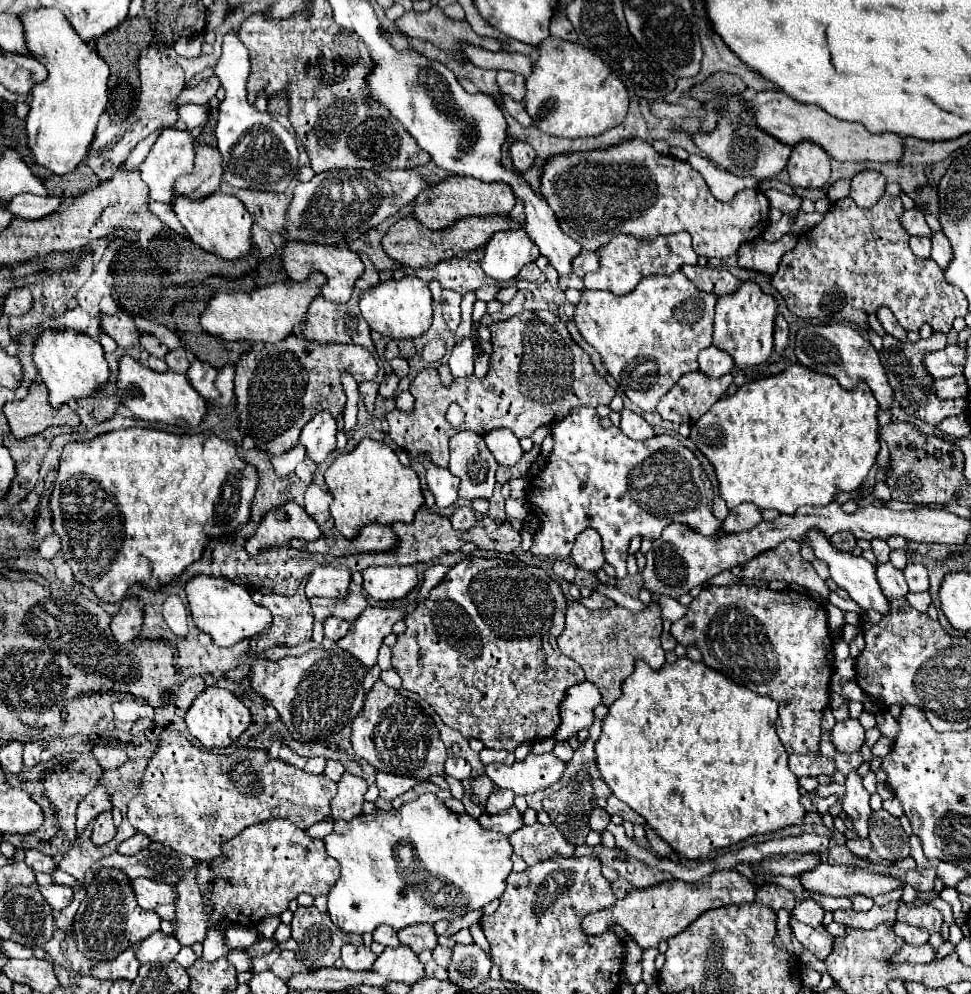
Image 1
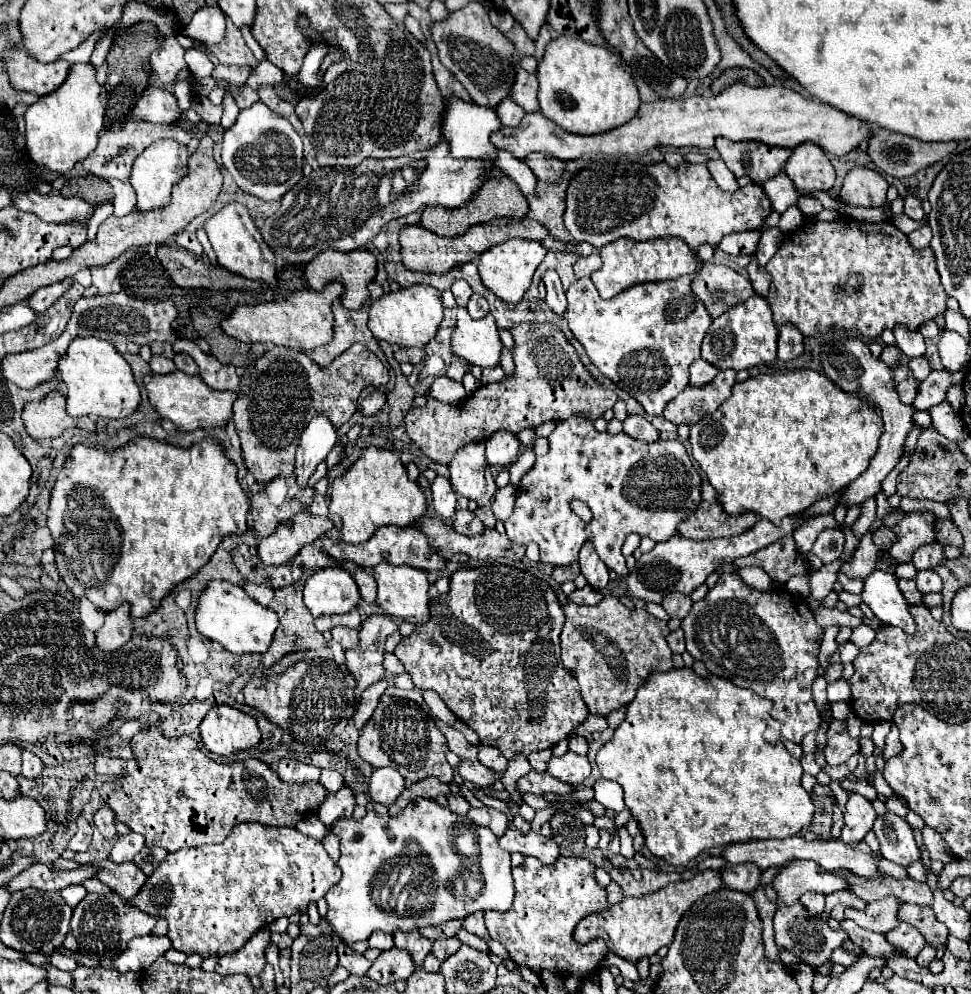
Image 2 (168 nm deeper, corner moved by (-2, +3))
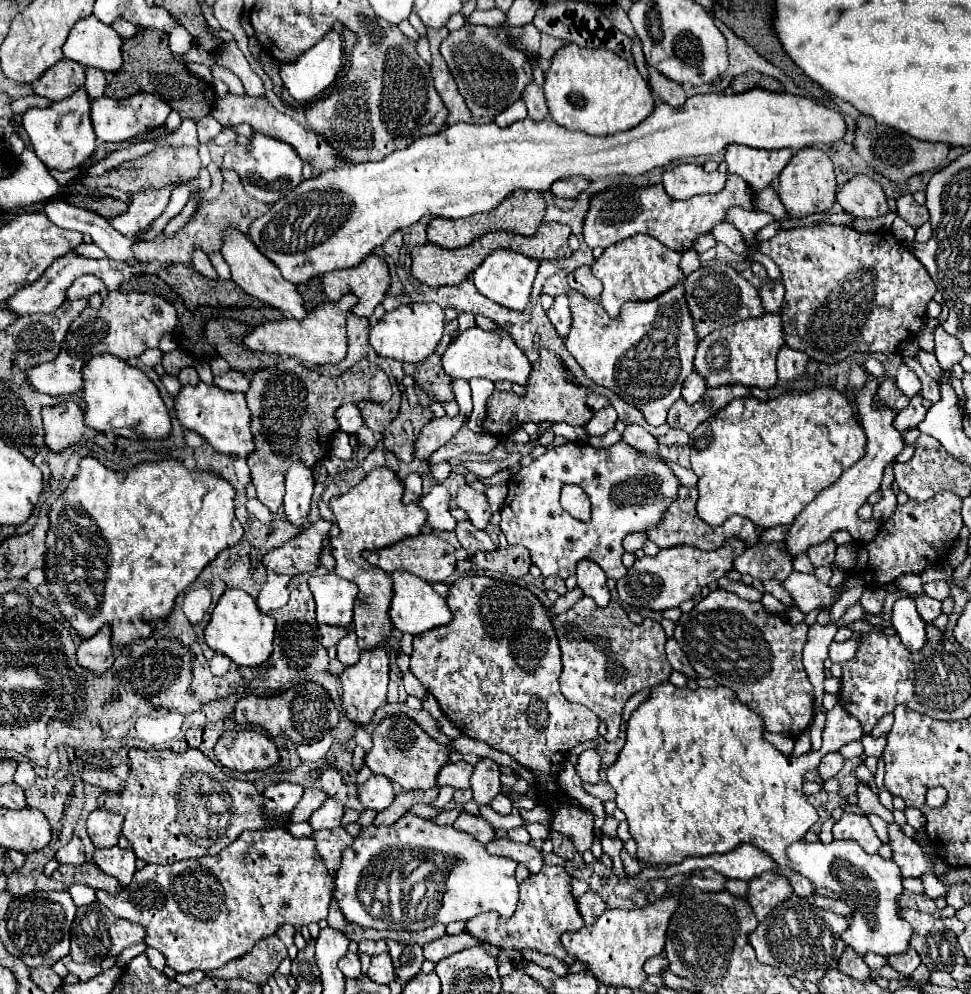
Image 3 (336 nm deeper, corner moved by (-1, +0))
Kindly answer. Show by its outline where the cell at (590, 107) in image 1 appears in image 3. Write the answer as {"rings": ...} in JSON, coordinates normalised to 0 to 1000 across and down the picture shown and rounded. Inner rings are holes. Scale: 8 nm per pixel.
{"rings":[[[583,44],[573,52],[562,74],[560,95],[573,125],[612,137],[626,137],[653,129],[671,115],[676,105],[667,82],[657,74],[653,64],[628,50],[599,48],[595,44]]]}

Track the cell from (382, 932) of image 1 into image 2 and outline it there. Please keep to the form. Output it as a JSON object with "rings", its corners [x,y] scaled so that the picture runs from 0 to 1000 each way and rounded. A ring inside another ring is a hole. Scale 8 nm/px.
{"rings":[[[384,937],[384,941],[380,943],[380,953],[388,953],[388,955],[403,955],[405,953],[405,941],[394,939],[394,937]]]}

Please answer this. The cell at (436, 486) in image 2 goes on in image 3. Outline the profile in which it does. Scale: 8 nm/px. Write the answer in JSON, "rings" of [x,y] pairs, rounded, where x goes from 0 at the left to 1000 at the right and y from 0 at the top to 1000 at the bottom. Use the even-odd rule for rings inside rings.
{"rings":[[[449,487],[443,493],[443,497],[433,501],[430,509],[439,513],[439,517],[441,517],[439,527],[445,533],[455,535],[455,533],[468,533],[470,531],[470,523],[463,519],[461,505],[463,505],[463,495],[457,489],[453,489],[453,487]]]}

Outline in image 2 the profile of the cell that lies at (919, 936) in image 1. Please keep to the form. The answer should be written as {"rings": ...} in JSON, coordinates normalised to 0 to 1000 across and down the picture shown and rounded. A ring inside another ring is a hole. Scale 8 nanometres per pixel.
{"rings":[[[926,929],[920,937],[916,937],[913,941],[913,947],[920,951],[920,953],[926,953],[934,959],[934,963],[944,963],[946,957],[953,953],[953,943],[946,941],[946,937],[936,931],[936,929]]]}

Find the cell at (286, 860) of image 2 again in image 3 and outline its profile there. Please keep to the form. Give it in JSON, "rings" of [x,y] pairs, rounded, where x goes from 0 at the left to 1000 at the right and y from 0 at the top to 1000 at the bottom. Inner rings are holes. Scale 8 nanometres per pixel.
{"rings":[[[274,833],[251,837],[222,861],[194,863],[171,871],[152,869],[146,875],[140,875],[138,885],[132,893],[124,895],[124,899],[103,895],[99,901],[101,907],[105,907],[117,922],[148,932],[148,950],[167,958],[171,972],[175,972],[181,980],[189,980],[196,976],[214,978],[237,966],[249,964],[266,946],[284,940],[290,930],[307,934],[334,926],[338,922],[342,893],[344,883],[336,877],[334,867],[330,867],[321,843],[303,843],[295,833]]]}

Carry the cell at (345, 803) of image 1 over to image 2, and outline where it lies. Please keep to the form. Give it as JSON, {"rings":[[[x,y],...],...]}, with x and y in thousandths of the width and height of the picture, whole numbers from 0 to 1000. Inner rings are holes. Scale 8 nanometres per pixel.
{"rings":[[[353,790],[347,798],[341,798],[335,804],[335,808],[326,816],[326,822],[339,832],[349,822],[361,822],[366,810],[368,810],[366,798],[357,790]]]}

